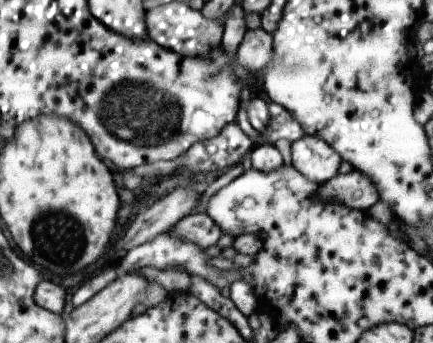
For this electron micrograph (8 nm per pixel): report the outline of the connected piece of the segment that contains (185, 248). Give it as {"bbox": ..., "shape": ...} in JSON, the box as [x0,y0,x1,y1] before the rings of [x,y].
{"bbox":[119,231,217,283],"shape":[[[172,231],[158,234],[152,239],[153,242],[149,241],[126,251],[123,260],[119,262],[119,268],[127,274],[137,274],[143,266],[153,266],[159,270],[167,266],[184,266],[207,283],[215,278],[217,270],[211,266],[205,268],[207,261],[203,250],[196,244],[178,239],[173,236]]]}

